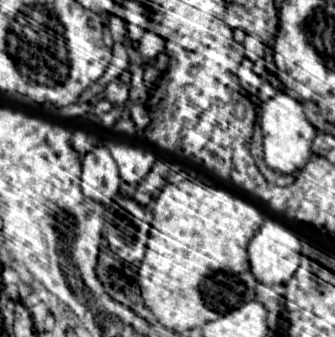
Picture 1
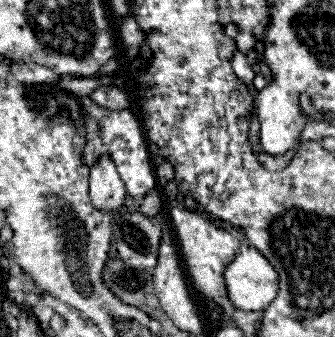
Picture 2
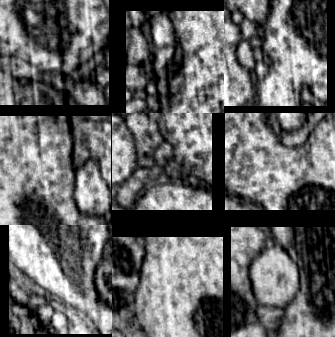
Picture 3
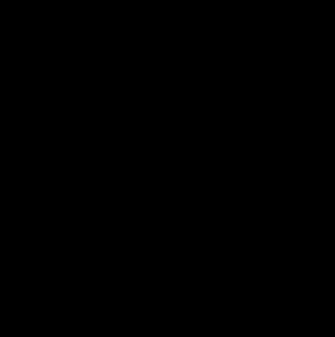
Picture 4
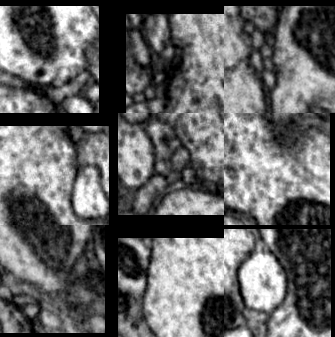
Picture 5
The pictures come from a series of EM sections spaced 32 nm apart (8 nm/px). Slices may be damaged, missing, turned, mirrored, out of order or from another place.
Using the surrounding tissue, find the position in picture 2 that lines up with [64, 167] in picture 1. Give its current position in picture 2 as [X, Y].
[74, 181]

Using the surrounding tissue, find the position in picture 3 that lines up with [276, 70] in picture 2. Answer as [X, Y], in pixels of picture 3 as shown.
[277, 59]

